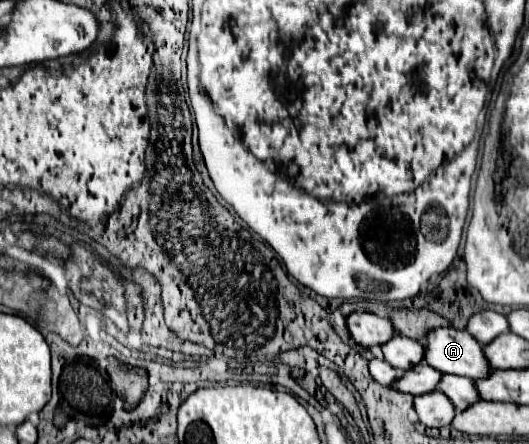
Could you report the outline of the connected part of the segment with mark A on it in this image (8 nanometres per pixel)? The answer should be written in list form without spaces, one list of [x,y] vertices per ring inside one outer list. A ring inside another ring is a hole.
[[[438,327],[428,333],[426,363],[442,373],[486,379],[492,371],[482,343],[478,343],[468,331],[456,331],[452,327]]]

